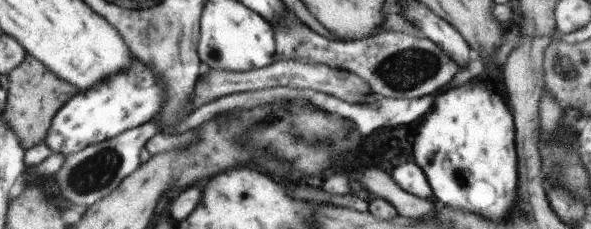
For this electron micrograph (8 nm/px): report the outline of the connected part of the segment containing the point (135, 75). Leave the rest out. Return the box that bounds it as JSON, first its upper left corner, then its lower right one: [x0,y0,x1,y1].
[44,55,161,155]

